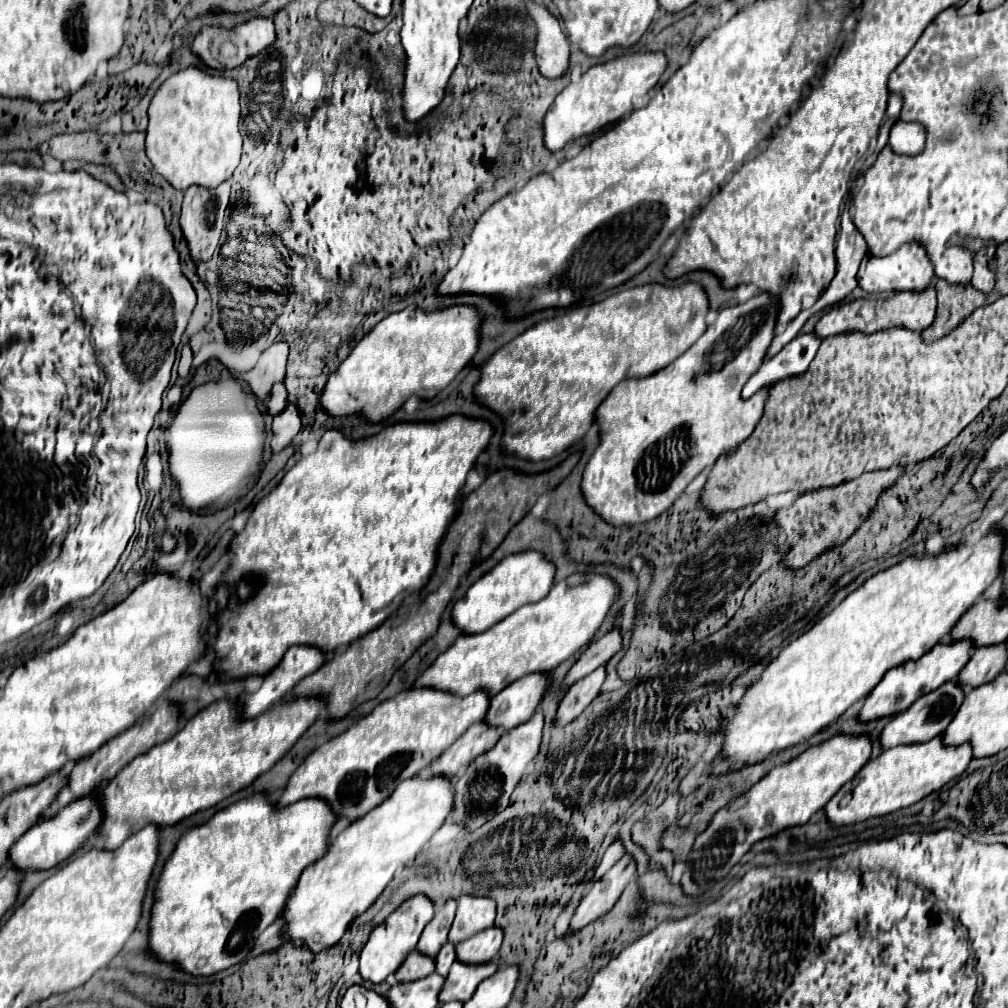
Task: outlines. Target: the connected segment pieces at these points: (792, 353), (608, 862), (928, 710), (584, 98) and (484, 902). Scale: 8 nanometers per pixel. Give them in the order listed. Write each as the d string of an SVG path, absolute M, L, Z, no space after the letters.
M807 332L807 334L799 334L797 338L793 338L779 354L775 354L773 358L769 358L761 368L759 372L755 372L749 382L745 384L743 388L743 398L749 398L753 396L759 388L763 386L771 386L787 376L797 376L797 374L803 374L815 352L819 350L821 346L821 340L815 332Z
M613 840L611 846L607 848L607 852L605 852L601 864L595 868L595 876L601 878L607 870L611 870L611 868L623 858L623 854L625 854L625 846L623 846L623 842L621 842L621 840Z
M957 680L945 682L937 690L923 694L915 704L911 704L911 708L893 716L893 720L885 726L885 730L881 732L883 746L893 748L893 746L899 746L899 744L915 744L915 742L931 740L933 736L943 732L947 728L947 724L951 724L955 712L959 710L959 704L963 704L963 698L965 698L963 686Z
M663 50L657 52L629 52L615 56L609 62L591 66L577 84L569 84L555 98L549 112L545 114L545 146L549 150L561 150L569 140L575 140L583 134L591 134L611 122L621 120L625 114L633 112L635 100L651 92L667 70L667 56Z
M461 896L457 900L457 916L453 920L449 942L459 944L477 932L493 926L495 922L495 900L477 898L477 896Z

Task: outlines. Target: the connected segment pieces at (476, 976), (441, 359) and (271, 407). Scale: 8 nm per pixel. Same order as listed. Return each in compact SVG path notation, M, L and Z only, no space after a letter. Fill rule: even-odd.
M457 960L451 966L443 992L439 994L439 1000L443 1004L451 1002L451 1000L467 1002L475 994L475 988L485 978L489 978L497 972L497 966L499 966L499 960L489 960L487 964L463 964Z
M455 304L435 312L423 310L419 306L407 306L405 310L389 314L369 334L365 334L351 350L351 354L339 364L339 368L331 372L321 396L321 406L333 416L363 412L367 420L381 422L389 418L397 408L401 408L411 394L417 394L419 398L433 398L445 386L449 386L449 382L475 356L481 340L481 324L483 324L483 314L477 306L471 304Z
M275 384L271 390L271 398L267 402L267 410L271 416L277 416L279 412L283 412L283 408L289 404L287 400L287 388L285 384Z

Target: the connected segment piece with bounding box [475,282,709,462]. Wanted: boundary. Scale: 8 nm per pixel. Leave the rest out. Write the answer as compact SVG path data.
M659 282L641 284L621 290L603 302L591 306L569 306L559 316L547 318L499 348L481 368L481 382L475 396L481 404L495 410L505 420L505 436L501 446L505 452L527 460L545 460L585 436L595 422L601 400L625 378L649 376L671 364L683 354L705 330L709 298L701 284L683 282L681 286L665 286Z

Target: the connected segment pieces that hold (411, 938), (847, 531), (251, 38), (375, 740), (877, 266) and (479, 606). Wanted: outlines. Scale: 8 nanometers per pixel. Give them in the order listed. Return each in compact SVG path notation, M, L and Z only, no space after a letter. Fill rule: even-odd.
M417 894L409 900L405 900L387 920L377 924L373 928L367 944L361 950L361 966L359 966L361 976L373 984L379 984L389 974L397 972L397 968L403 964L403 960L415 950L417 940L419 940L425 924L433 918L433 914L435 914L435 906L433 906L431 898L425 894Z
M893 466L889 470L877 470L877 472L867 472L855 480L849 480L847 484L839 484L835 488L821 488L819 492L807 492L803 494L791 508L781 508L775 516L775 522L783 528L787 536L787 554L783 556L785 562L791 568L801 568L815 556L819 556L823 550L827 550L833 544L843 544L855 528L863 522L867 512L875 506L877 496L895 484L895 480L903 474L903 468ZM801 534L805 534L805 542L799 542Z
M253 16L243 24L237 24L235 28L227 30L223 26L205 26L191 50L203 60L203 64L211 66L211 68L235 68L239 64L243 64L249 56L259 54L263 48L271 46L275 42L275 30L273 30L273 16Z
M435 688L403 690L403 692L395 694L393 698L387 698L385 702L375 706L375 710L371 714L361 718L357 724L347 728L343 734L335 736L333 740L329 740L323 746L319 746L317 750L313 750L305 758L305 762L295 770L283 796L277 802L279 802L279 806L287 806L301 798L319 796L319 798L325 798L341 818L357 820L357 818L365 816L371 808L381 804L403 780L425 770L427 764L431 764L431 760L435 760L435 756L439 756L439 752L443 752L443 748L449 748L471 724L481 722L487 714L489 702L491 702L491 694L487 690L475 690L471 696L465 696L465 698L443 692L443 690L435 690Z
M911 242L901 246L899 252L889 256L865 256L861 270L859 270L859 286L865 292L879 294L879 292L901 292L901 290L923 290L933 280L933 264L929 262L921 244Z
M525 550L517 554L505 556L493 570L483 574L463 598L457 600L453 606L453 622L457 628L461 628L465 634L479 634L485 632L487 628L495 626L499 620L515 612L517 608L537 602L549 594L555 582L555 572L557 566L553 560L549 560L543 552L539 550Z

